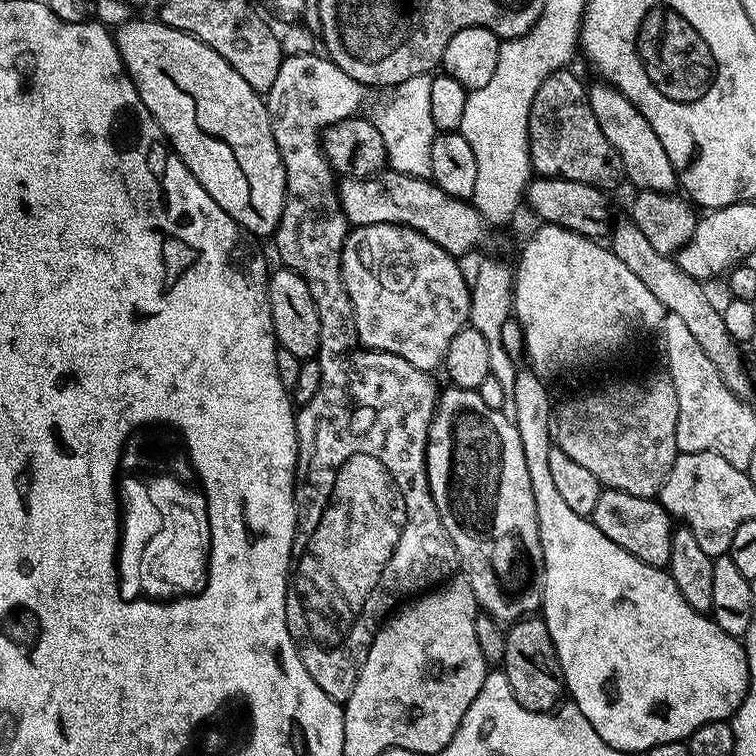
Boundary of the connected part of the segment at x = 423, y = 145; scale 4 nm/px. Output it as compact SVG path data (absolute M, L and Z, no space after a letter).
M415 75L400 83L391 93L392 100L374 114L382 142L385 143L388 163L395 172L427 179L432 175L430 150L437 136L433 118L430 116L430 82L432 76Z

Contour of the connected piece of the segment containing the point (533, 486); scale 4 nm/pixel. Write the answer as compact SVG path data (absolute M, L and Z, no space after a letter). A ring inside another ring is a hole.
M525 370L525 372L518 373L517 376L513 378L512 384L510 380L510 408L512 404L512 412L510 411L510 416L518 430L518 442L522 442L522 450L526 454L526 470L530 474L530 490L534 490L534 506L536 507L536 513L538 514L540 541L542 542L542 554L544 555L544 602L542 605L542 619L546 622L546 626L550 630L550 638L556 647L558 662L560 663L560 669L564 675L564 687L567 695L570 697L571 703L576 704L578 706L578 710L582 710L582 714L586 714L586 718L590 722L590 726L594 726L594 730L598 730L598 738L602 738L602 742L606 742L610 746L614 746L614 750L622 750L626 754L632 754L632 752L646 754L654 746L662 746L662 742L678 742L682 738L689 738L695 734L697 728L706 726L708 723L718 722L719 720L731 721L733 717L735 717L736 711L742 706L742 702L748 693L748 655L744 653L743 643L741 643L737 637L726 634L726 630L722 630L722 626L718 626L714 623L711 615L700 615L696 613L694 609L688 607L686 598L682 598L682 594L678 594L678 586L674 586L672 584L672 577L668 575L665 569L655 568L649 564L643 564L643 562L641 562L638 558L634 558L634 554L630 554L626 550L622 550L622 546L614 546L614 542L610 542L610 538L606 538L606 534L602 534L602 530L598 530L598 526L594 526L589 517L574 514L574 510L570 510L570 506L566 506L565 500L558 495L558 489L554 487L550 471L550 450L554 447L554 404L552 408L552 400L548 397L548 388L544 384L547 383L545 383L541 377L537 376L536 373L531 370Z

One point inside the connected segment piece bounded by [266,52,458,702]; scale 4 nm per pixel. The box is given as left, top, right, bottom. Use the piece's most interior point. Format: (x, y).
(364, 513)

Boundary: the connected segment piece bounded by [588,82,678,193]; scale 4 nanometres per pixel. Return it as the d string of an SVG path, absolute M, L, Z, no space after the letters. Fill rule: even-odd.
M607 82L591 85L588 88L588 101L590 110L594 110L594 118L598 118L598 126L602 126L602 134L606 134L610 146L618 150L618 158L622 158L625 181L629 185L632 183L636 190L671 193L678 184L676 171L670 158L666 158L666 150L662 150L662 142L658 142L658 134L654 134L650 122L642 118L642 110L638 110L638 106L634 106L626 94Z

